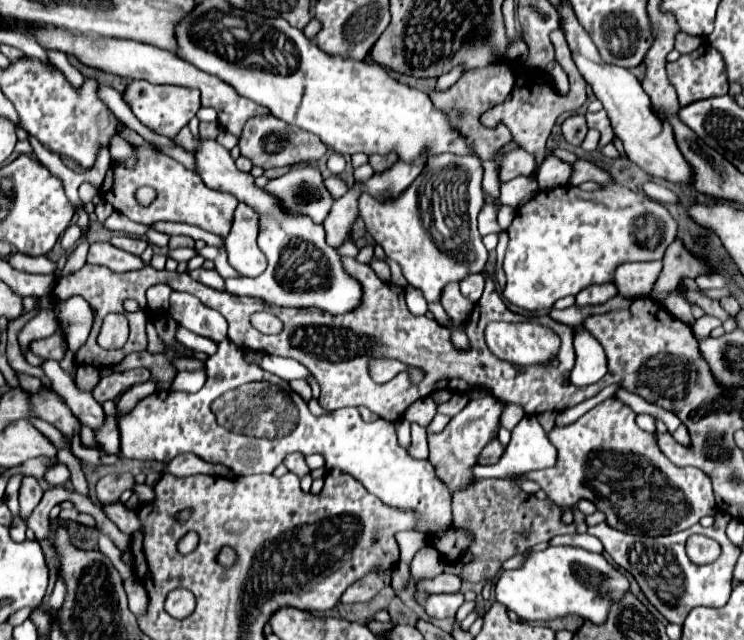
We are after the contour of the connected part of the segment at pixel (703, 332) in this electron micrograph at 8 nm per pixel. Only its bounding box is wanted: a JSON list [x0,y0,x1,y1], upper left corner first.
[693,315,721,339]

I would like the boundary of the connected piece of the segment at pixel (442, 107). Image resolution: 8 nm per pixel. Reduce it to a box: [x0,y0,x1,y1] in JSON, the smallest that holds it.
[431,65,513,161]

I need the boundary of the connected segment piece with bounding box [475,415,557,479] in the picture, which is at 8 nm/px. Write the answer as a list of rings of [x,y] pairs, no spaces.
[[[525,415],[517,423],[517,427],[511,431],[511,441],[509,441],[505,453],[501,455],[501,459],[495,465],[475,465],[475,477],[479,477],[479,479],[515,479],[529,471],[535,471],[535,469],[553,467],[555,457],[557,457],[557,451],[551,445],[551,441],[547,439],[547,433],[539,425],[537,417]]]

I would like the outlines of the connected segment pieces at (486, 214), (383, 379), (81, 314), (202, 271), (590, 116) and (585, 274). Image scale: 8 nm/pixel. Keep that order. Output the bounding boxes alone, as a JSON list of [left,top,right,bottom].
[[479,205,503,237],[369,357,405,385],[55,297,93,353],[187,267,223,291],[585,109,615,151],[503,183,677,311]]

